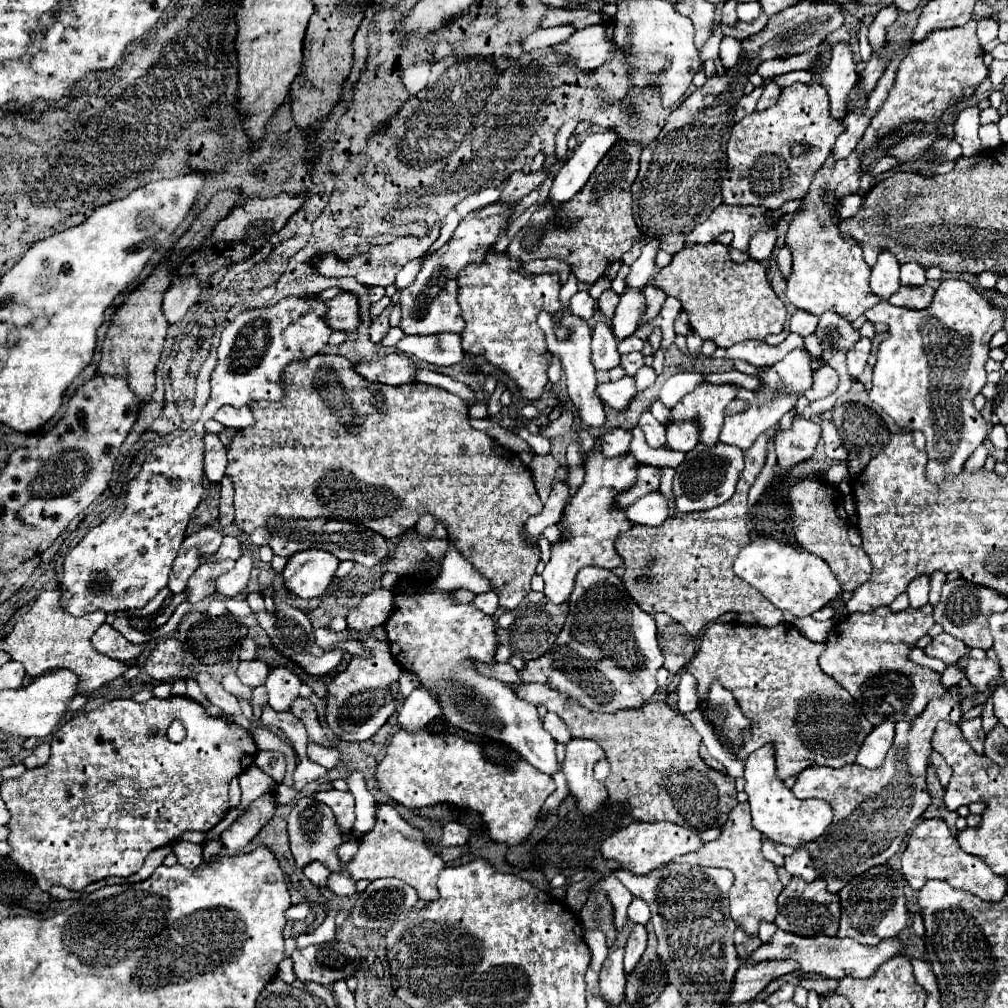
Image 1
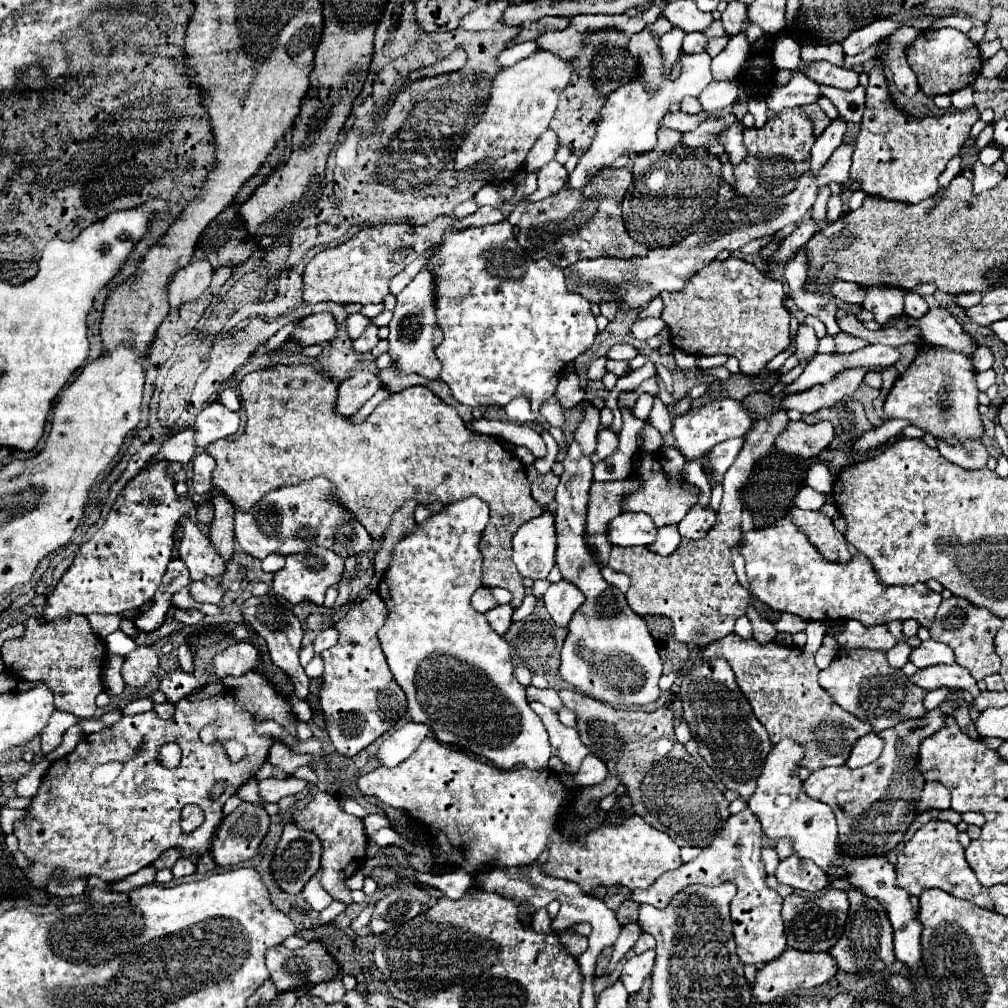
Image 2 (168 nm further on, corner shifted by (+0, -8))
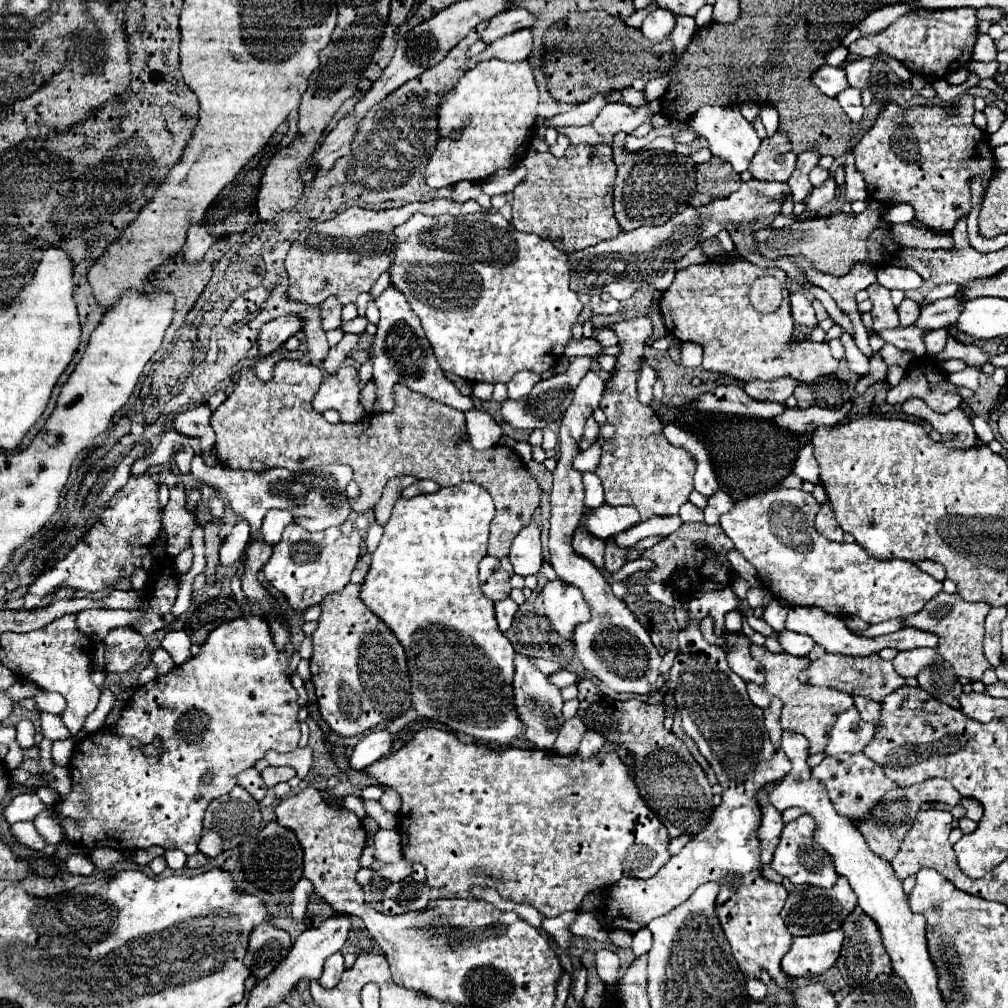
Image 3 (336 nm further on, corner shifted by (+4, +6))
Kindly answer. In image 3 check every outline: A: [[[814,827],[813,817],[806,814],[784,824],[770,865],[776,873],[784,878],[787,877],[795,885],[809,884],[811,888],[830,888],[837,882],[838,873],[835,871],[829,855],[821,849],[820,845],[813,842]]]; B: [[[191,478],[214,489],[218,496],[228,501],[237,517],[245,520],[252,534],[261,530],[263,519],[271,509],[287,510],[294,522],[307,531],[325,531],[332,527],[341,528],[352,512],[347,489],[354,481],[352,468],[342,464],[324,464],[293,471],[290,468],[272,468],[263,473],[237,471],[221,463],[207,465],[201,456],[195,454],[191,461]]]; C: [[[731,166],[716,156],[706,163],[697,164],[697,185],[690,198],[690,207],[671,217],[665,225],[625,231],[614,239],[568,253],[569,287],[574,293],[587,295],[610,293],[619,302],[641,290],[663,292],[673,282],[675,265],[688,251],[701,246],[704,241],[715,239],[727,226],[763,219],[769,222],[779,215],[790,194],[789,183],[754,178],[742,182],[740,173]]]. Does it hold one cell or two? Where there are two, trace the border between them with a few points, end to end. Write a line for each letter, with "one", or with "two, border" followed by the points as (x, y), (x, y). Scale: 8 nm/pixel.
A: one
B: one
C: two, border (742, 182), (736, 190), (727, 196), (716, 197), (698, 207), (690, 206)

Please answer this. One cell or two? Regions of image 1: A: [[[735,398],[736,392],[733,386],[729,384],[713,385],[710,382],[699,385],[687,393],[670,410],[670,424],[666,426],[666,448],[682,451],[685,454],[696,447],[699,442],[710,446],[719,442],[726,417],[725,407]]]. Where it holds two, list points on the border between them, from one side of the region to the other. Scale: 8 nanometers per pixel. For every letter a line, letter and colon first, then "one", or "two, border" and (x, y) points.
A: two, border (670, 422), (691, 421), (697, 427), (700, 441)

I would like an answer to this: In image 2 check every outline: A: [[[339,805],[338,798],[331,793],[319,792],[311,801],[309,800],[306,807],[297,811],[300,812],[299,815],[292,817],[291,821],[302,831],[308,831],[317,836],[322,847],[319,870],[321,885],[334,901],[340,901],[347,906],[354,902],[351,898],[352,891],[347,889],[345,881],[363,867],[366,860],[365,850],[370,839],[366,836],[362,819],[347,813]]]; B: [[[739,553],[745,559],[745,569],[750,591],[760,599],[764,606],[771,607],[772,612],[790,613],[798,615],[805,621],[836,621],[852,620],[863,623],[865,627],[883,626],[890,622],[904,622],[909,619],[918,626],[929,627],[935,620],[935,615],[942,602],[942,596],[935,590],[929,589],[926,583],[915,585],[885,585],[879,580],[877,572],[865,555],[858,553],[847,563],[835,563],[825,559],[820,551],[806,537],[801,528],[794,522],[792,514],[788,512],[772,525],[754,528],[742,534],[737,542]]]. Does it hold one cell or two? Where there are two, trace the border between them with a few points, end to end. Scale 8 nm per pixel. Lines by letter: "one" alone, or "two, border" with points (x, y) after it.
A: one
B: one

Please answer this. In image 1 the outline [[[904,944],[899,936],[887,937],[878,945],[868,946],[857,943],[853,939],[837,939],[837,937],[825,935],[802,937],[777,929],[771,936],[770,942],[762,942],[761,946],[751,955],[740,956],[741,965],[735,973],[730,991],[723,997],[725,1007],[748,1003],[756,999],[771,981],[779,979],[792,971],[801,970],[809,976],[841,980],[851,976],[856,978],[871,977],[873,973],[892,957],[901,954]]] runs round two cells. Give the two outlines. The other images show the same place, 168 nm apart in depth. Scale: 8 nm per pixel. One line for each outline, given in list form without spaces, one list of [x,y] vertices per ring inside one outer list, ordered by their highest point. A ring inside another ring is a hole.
[[[777,929],[771,936],[770,942],[762,942],[761,946],[753,951],[751,955],[740,956],[739,961],[742,965],[752,966],[765,961],[771,960],[793,960],[798,964],[798,970],[807,973],[809,976],[817,976],[822,978],[830,978],[841,980],[844,977],[851,976],[856,978],[871,977],[873,973],[886,963],[892,957],[901,954],[904,944],[899,936],[887,937],[878,945],[868,946],[857,943],[853,939],[837,939],[837,937],[825,935],[802,937]]]
[[[771,960],[752,966],[741,964],[735,973],[730,991],[722,999],[725,1007],[754,1001],[771,981],[796,970],[798,964],[793,960]]]

